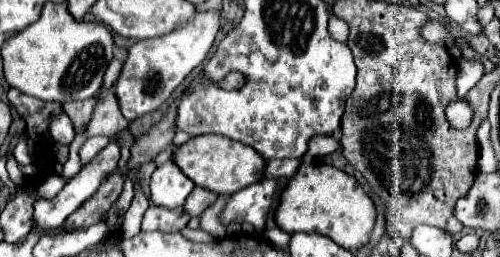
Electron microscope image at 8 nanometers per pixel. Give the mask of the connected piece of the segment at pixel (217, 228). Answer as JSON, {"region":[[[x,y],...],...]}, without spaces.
{"region":[[[218,196],[215,204],[207,208],[200,217],[200,228],[217,239],[225,236],[225,227],[220,221],[225,202],[227,202],[227,196]]]}

